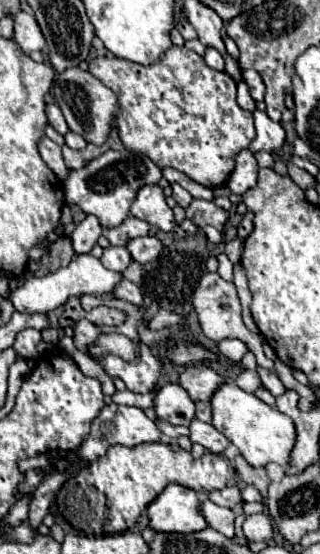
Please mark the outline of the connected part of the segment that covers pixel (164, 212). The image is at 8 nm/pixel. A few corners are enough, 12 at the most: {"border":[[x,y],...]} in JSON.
{"border":[[160,185],[140,187],[130,215],[162,231],[176,227]]}

